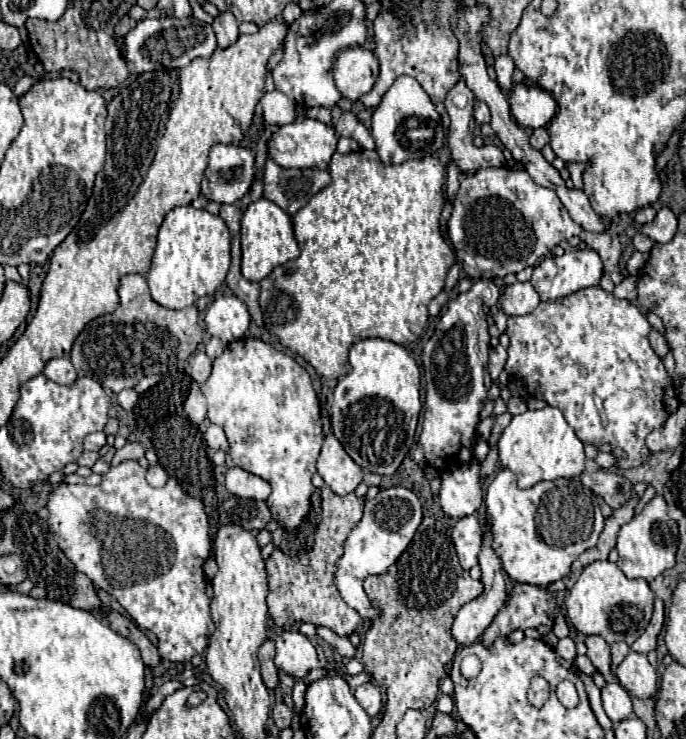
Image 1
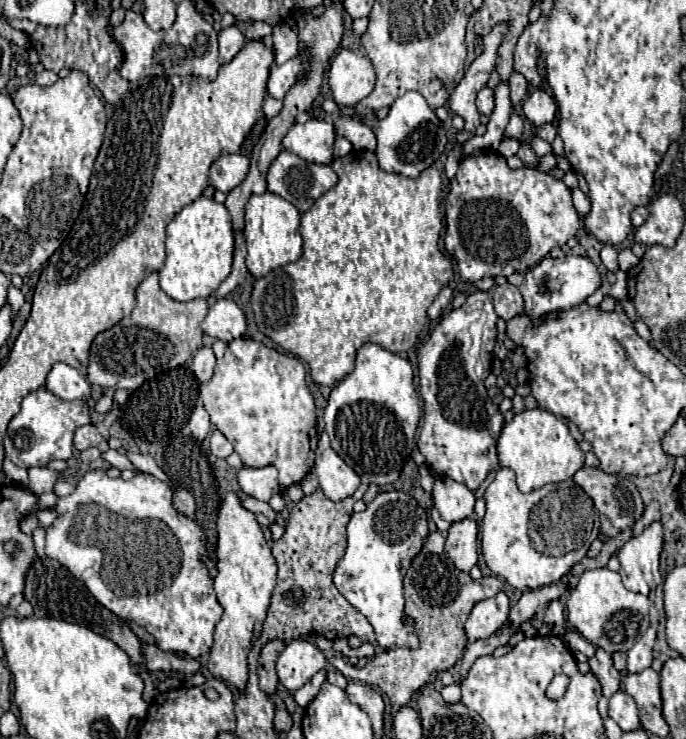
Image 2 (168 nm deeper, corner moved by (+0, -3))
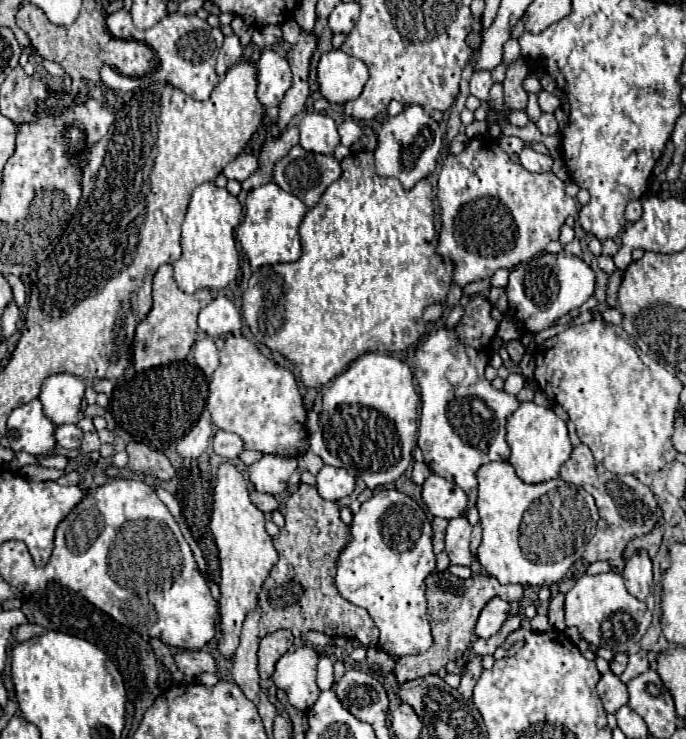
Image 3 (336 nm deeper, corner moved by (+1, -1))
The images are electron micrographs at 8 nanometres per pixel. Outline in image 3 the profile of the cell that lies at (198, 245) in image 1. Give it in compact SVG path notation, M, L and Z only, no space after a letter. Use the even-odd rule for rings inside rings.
M210 181L194 189L186 221L182 225L182 257L174 263L174 277L182 291L192 293L202 287L218 291L236 279L240 269L240 255L236 249L234 227L238 227L240 219L242 205L238 197L228 193L228 189L216 187Z

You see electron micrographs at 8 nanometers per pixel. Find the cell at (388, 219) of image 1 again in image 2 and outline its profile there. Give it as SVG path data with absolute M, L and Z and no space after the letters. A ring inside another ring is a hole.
M351 151L345 157L337 157L331 163L331 167L337 173L339 183L333 189L329 189L323 197L319 197L313 203L313 207L301 215L301 225L299 225L299 233L303 237L303 255L301 255L301 259L297 259L293 263L287 263L279 269L273 269L265 277L257 279L255 285L253 285L253 313L255 313L255 323L257 323L259 331L263 335L267 335L271 341L275 341L277 345L281 345L285 351L289 351L289 353L297 355L299 359L303 359L309 365L311 377L317 385L329 385L329 387L333 387L335 383L339 383L345 375L349 375L353 371L355 351L367 341L373 341L373 343L381 345L381 347L385 347L387 351L393 351L393 353L409 351L417 343L417 337L419 337L421 329L427 323L429 305L435 301L439 291L453 279L451 259L439 247L439 235L441 235L441 227L443 227L441 225L441 211L439 211L441 173L435 167L423 169L417 179L411 179L411 177L405 177L405 175L399 175L399 173L385 173L377 163L375 153L369 153L369 151Z

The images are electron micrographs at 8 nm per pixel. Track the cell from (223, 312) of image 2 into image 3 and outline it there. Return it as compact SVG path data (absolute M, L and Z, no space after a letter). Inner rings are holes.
M218 295L198 315L198 327L210 337L224 337L228 333L236 333L240 331L240 325L242 325L240 311L228 297L222 295Z

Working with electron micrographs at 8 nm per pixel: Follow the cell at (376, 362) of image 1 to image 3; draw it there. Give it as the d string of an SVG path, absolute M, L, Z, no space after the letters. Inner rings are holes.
M368 353L358 357L344 373L340 373L332 387L324 393L322 405L322 439L314 445L308 445L326 465L342 467L350 475L364 479L368 489L376 489L378 485L386 485L398 479L412 461L412 447L418 431L418 393L414 391L412 371L400 359L394 359L386 353Z

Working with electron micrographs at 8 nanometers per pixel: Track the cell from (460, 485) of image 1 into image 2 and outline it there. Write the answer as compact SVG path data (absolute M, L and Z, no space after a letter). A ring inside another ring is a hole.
M437 479L433 487L433 503L445 521L457 523L473 515L475 493L453 479Z

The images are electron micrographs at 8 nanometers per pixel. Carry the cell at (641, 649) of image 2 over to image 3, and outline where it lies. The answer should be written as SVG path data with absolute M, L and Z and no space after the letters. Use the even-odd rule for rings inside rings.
M638 651L638 653L632 653L630 655L630 663L626 667L626 671L622 673L622 683L628 683L632 681L634 677L638 677L640 673L648 671L648 659L646 659L646 651Z

